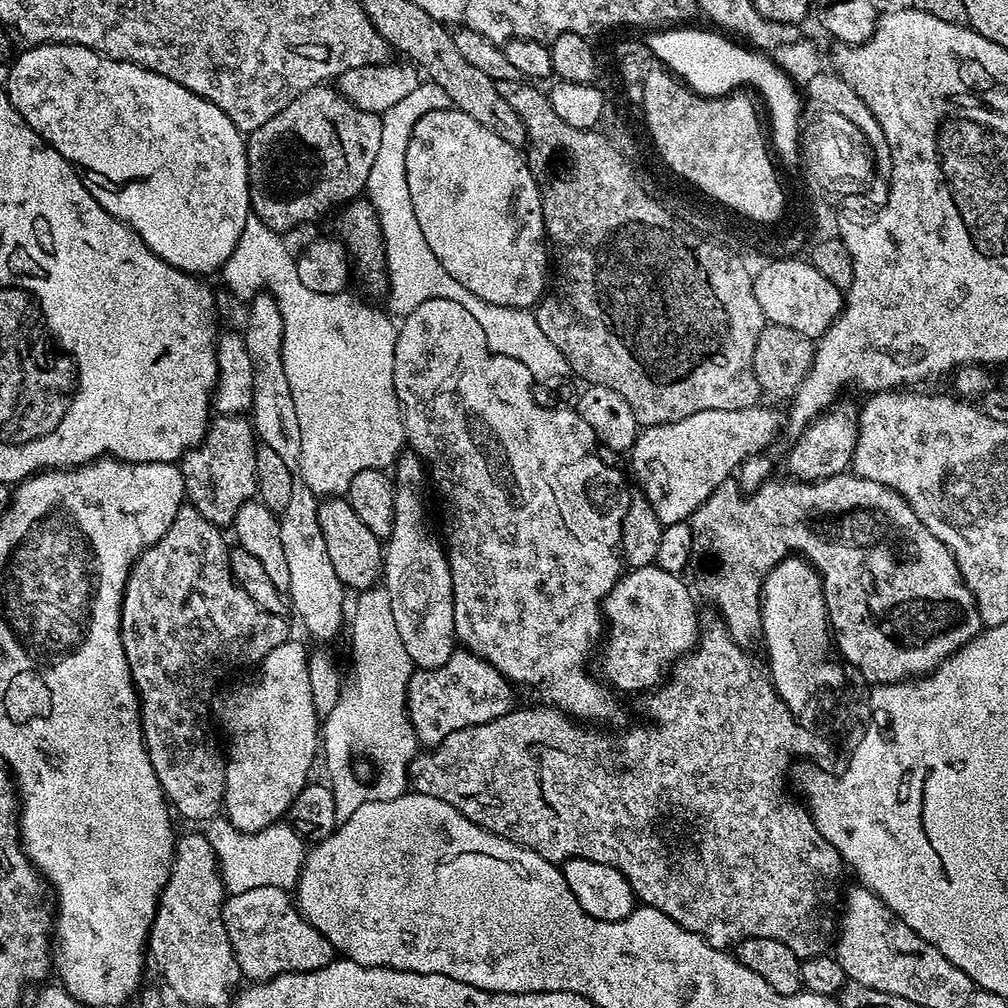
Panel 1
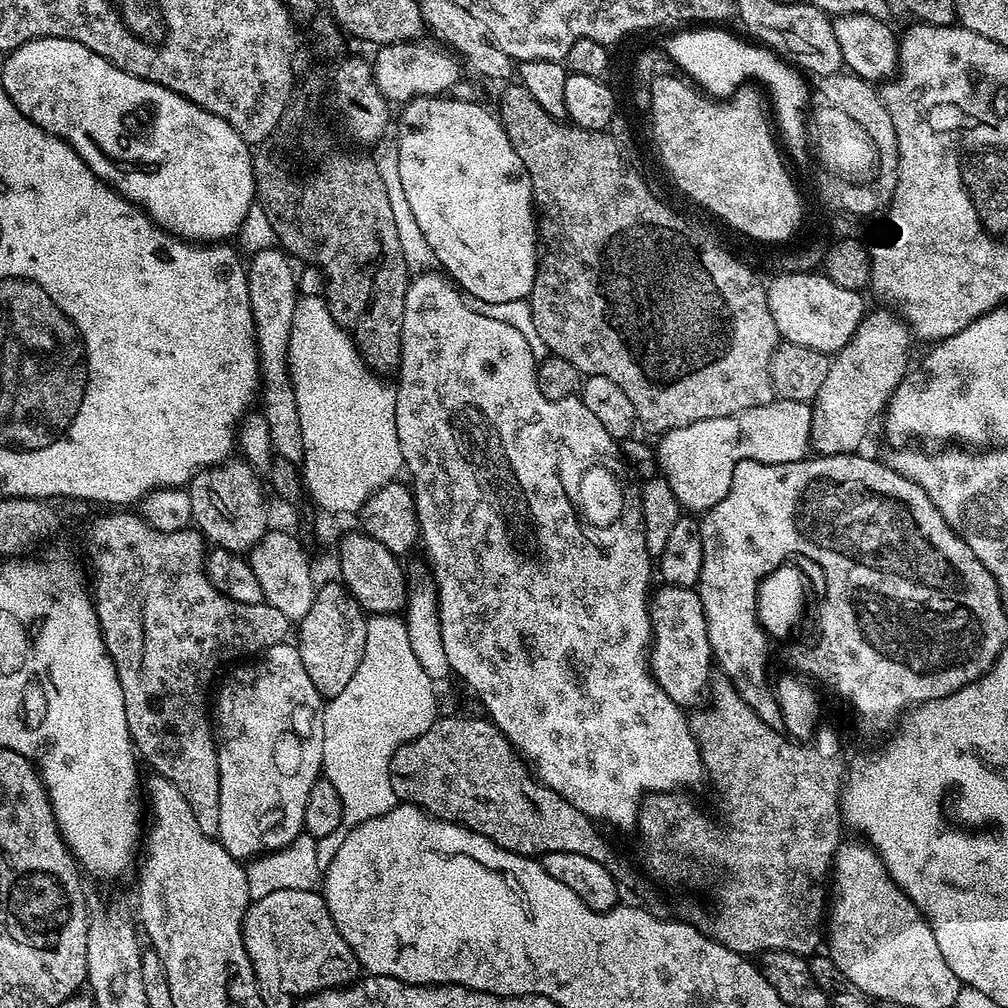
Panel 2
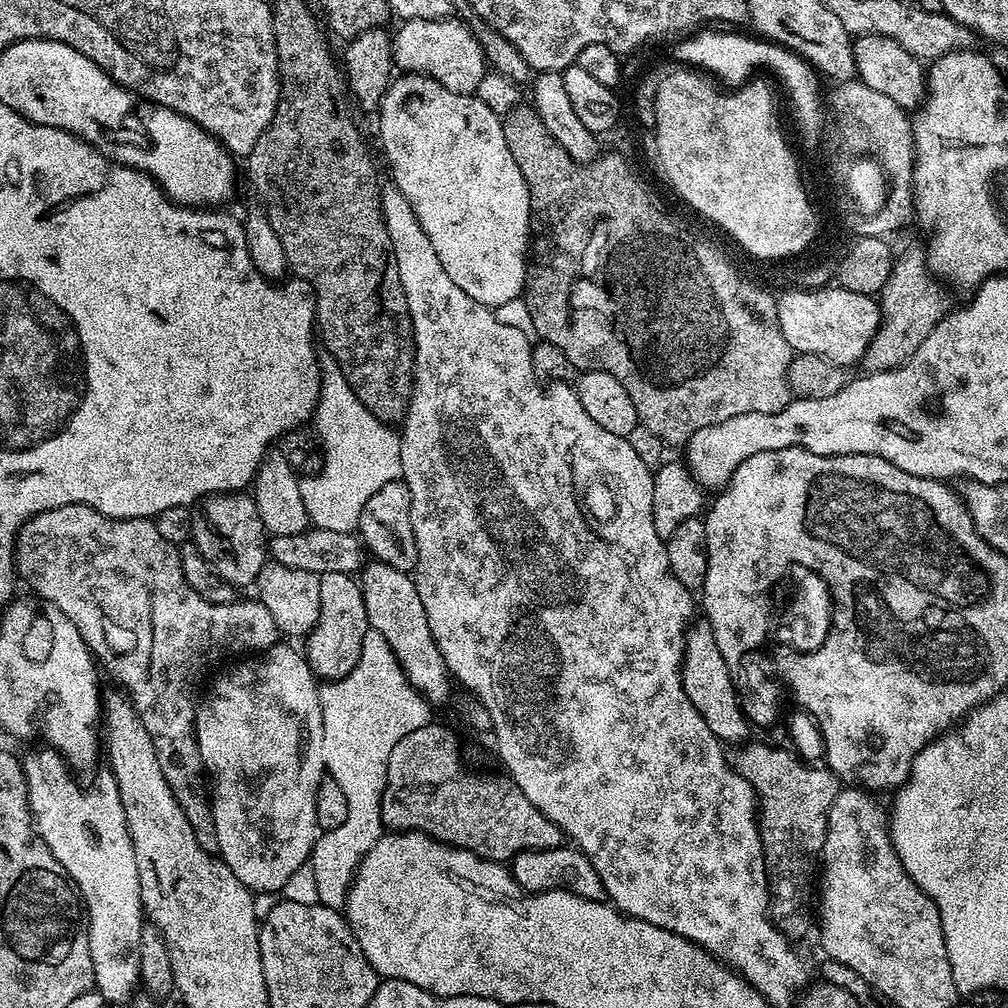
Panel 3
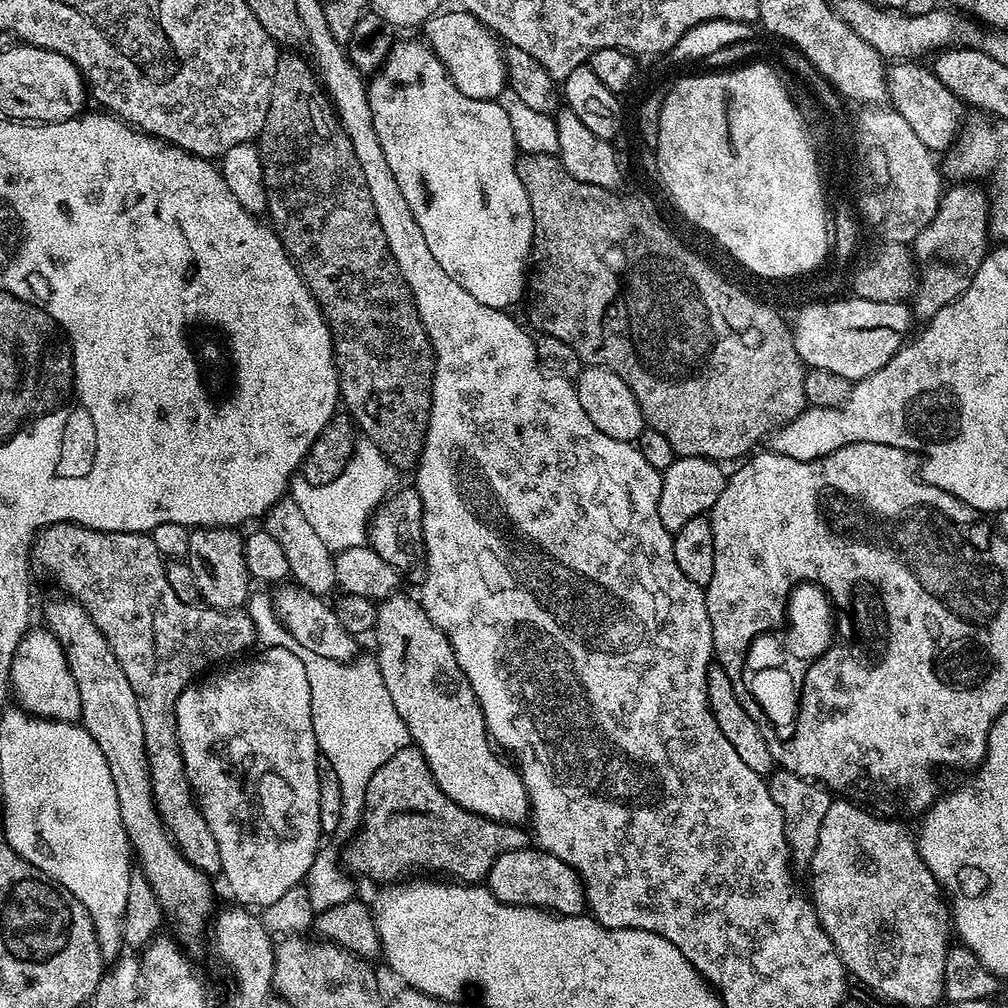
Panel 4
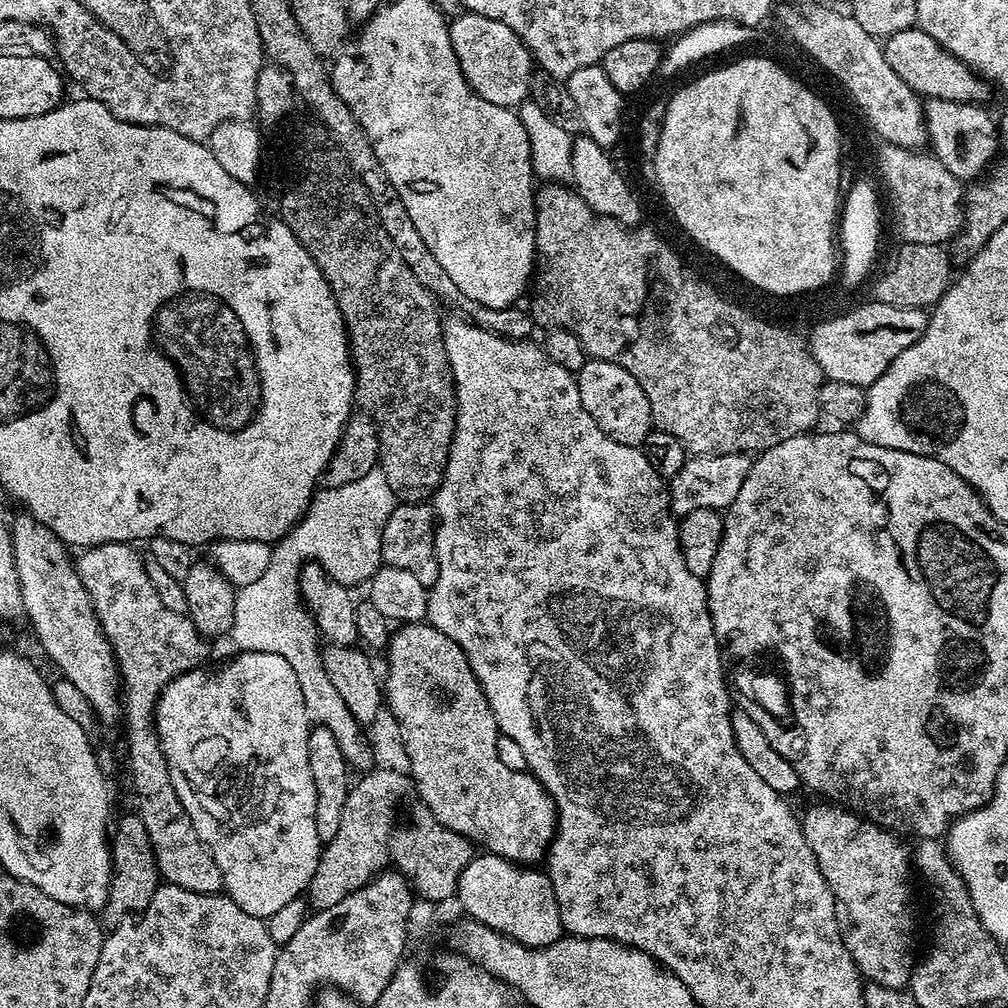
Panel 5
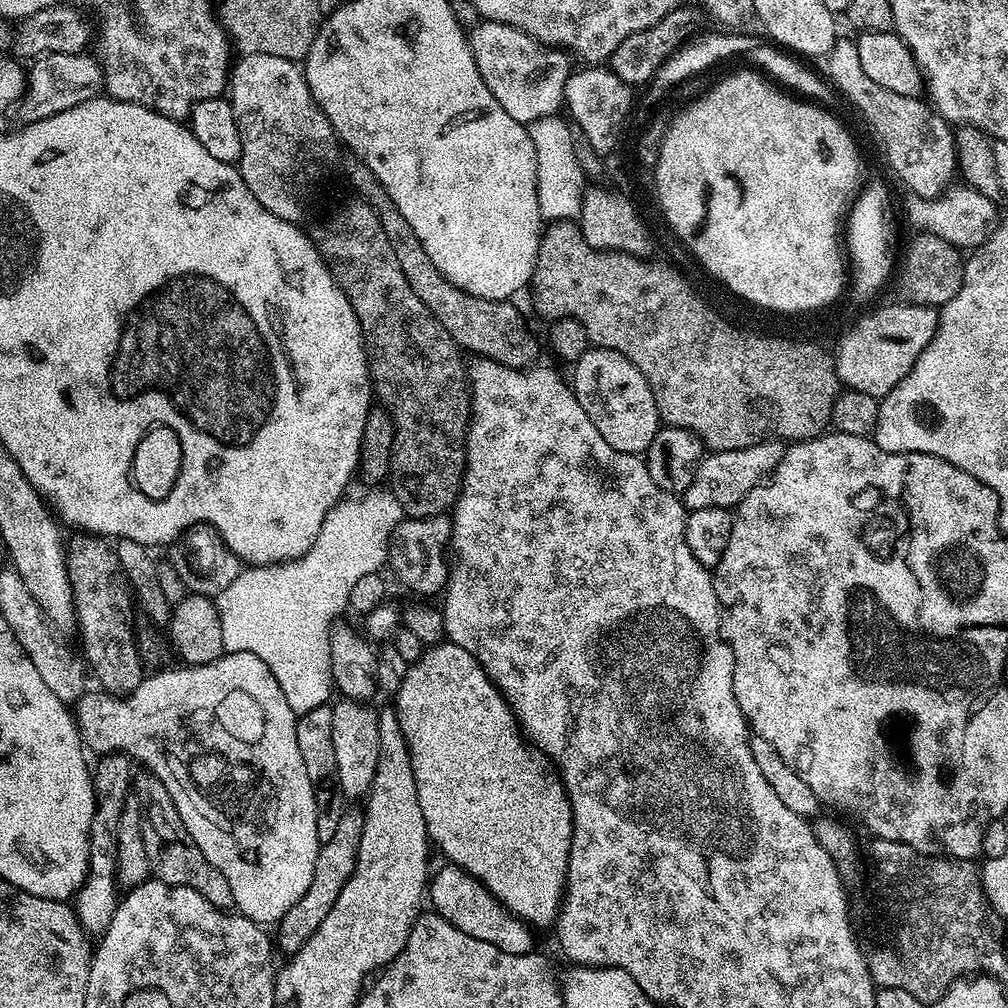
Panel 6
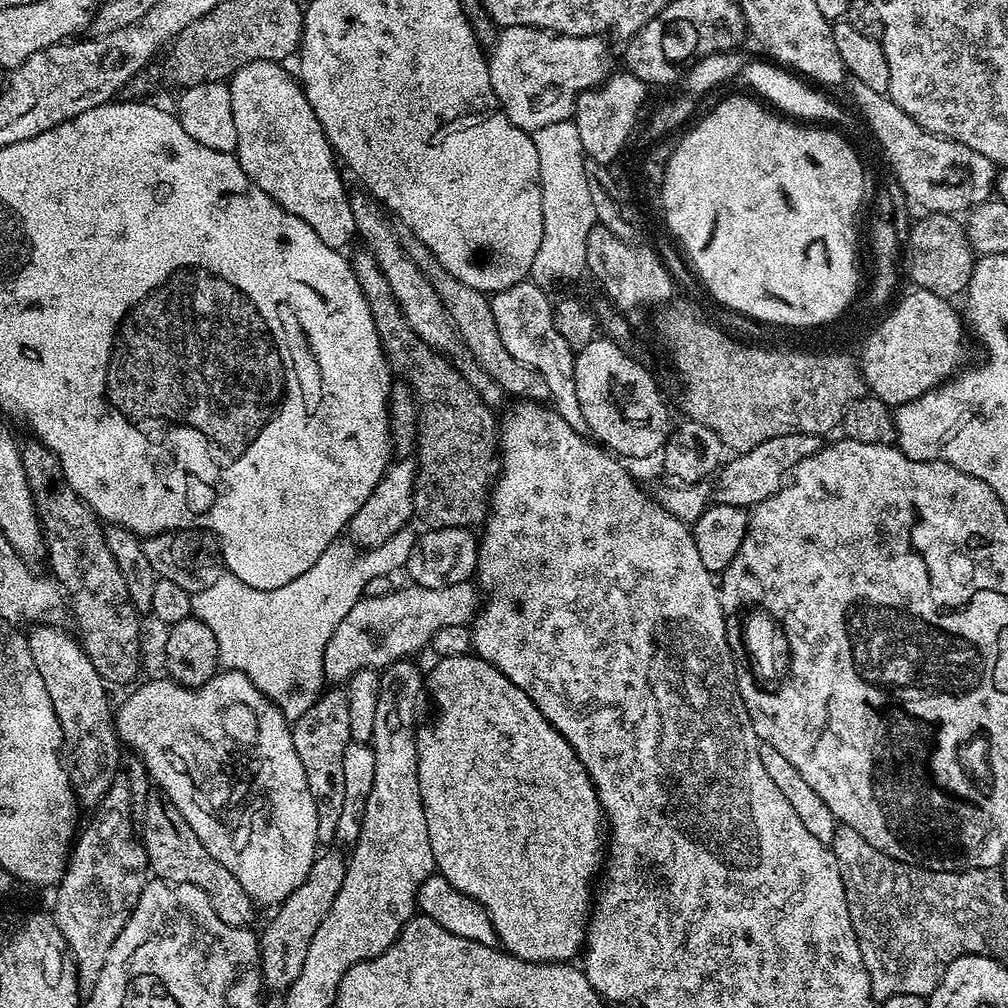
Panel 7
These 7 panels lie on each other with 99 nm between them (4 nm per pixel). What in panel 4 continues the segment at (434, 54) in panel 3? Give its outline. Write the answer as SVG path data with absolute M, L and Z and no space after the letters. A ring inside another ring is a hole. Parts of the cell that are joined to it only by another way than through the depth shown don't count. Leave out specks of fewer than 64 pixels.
M463 10L437 11L422 25L422 36L446 66L450 78L466 98L496 100L505 91L508 78L501 41L476 16Z

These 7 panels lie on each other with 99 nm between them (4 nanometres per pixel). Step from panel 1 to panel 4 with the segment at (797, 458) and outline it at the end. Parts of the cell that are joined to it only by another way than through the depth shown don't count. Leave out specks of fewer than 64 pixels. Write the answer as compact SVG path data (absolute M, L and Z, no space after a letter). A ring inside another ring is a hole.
M956 182L940 198L940 208L934 214L930 226L912 239L912 255L916 258L918 283L910 300L915 319L931 320L933 314L942 310L954 298L974 282L978 266L982 266L990 251L990 196L972 182Z

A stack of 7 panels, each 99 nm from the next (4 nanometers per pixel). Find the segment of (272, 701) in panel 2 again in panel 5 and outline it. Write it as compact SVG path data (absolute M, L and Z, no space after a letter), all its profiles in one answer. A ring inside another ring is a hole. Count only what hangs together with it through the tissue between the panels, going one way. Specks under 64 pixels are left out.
M241 652L235 653L229 664L221 668L201 666L174 678L160 695L156 703L156 733L162 746L162 754L166 754L166 766L170 770L170 782L174 782L174 790L186 810L190 814L190 822L208 848L223 876L223 891L238 906L248 914L266 920L268 916L278 913L294 898L303 895L318 866L318 858L322 841L318 838L318 826L314 826L314 778L310 774L310 758L306 754L306 738L310 721L306 714L306 706L302 698L302 686L298 682L298 674L294 674L294 666L282 658L282 654L269 652Z

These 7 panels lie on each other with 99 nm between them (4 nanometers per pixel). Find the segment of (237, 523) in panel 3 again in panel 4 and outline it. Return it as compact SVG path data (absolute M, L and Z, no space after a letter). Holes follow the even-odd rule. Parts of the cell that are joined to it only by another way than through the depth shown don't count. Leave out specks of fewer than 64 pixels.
M193 528L186 562L194 570L200 599L219 612L235 612L247 605L250 577L244 557L244 536L236 528Z

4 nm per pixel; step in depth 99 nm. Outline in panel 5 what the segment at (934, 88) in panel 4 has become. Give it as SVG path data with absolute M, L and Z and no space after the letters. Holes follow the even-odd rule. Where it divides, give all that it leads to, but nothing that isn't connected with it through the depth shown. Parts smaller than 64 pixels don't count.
M925 99L922 105L931 155L961 182L972 182L983 177L989 165L997 159L1000 146L998 124L994 116L992 120L991 114L980 108L984 106L979 103Z

